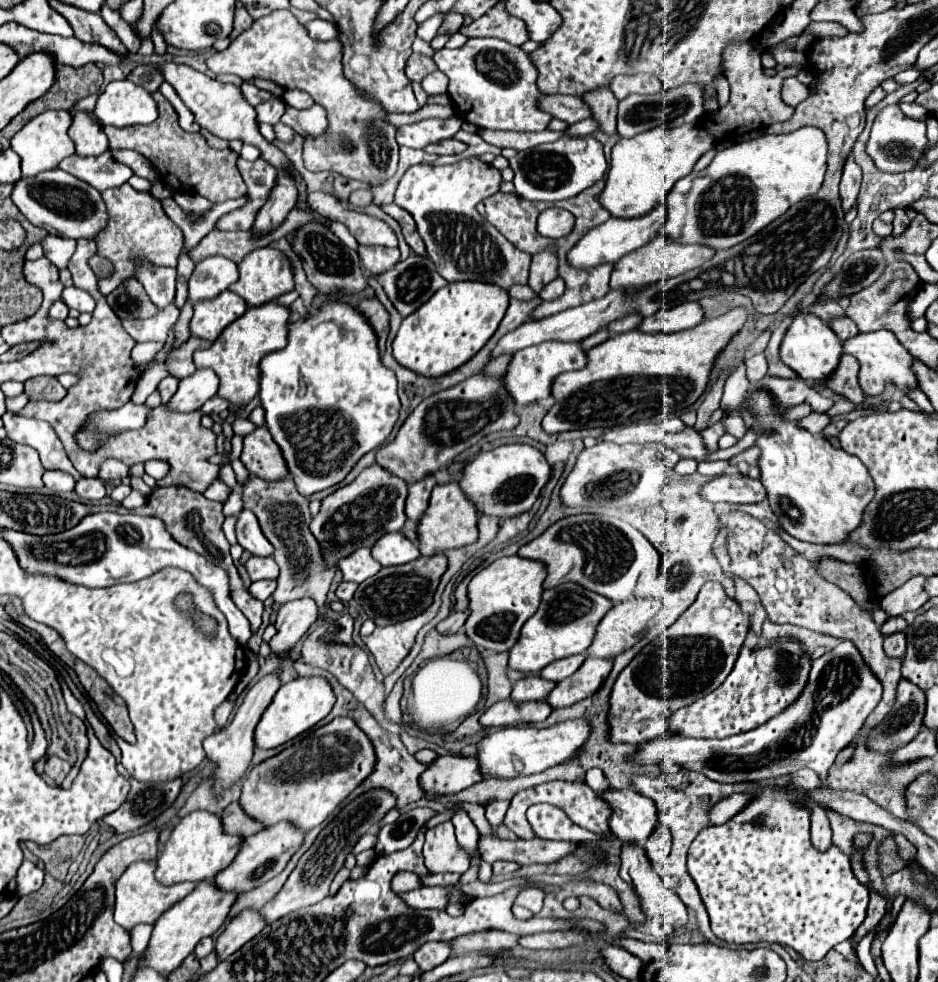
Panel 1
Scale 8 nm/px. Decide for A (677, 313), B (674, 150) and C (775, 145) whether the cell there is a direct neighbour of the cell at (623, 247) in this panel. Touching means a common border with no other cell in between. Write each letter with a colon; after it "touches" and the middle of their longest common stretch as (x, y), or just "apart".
A: apart
B: touches (634, 216)
C: touches (665, 219)

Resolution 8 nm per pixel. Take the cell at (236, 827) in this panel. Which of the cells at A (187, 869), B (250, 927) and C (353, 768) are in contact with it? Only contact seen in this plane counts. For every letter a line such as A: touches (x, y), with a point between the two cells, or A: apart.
A: touches (228, 832)
B: apart
C: touches (249, 815)

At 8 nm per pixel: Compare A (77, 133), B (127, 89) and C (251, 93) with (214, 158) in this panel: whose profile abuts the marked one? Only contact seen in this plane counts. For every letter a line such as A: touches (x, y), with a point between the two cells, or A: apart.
A: touches (107, 137)
B: touches (139, 123)
C: apart

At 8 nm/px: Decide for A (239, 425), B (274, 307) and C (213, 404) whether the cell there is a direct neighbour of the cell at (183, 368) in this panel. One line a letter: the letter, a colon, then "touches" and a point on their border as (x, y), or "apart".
A: apart
B: touches (195, 351)
C: apart

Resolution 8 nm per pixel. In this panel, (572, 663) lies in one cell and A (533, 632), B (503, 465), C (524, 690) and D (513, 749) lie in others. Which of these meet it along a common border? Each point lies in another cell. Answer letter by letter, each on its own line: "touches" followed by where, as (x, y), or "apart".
A: touches (559, 659)
B: apart
C: touches (546, 678)
D: apart

